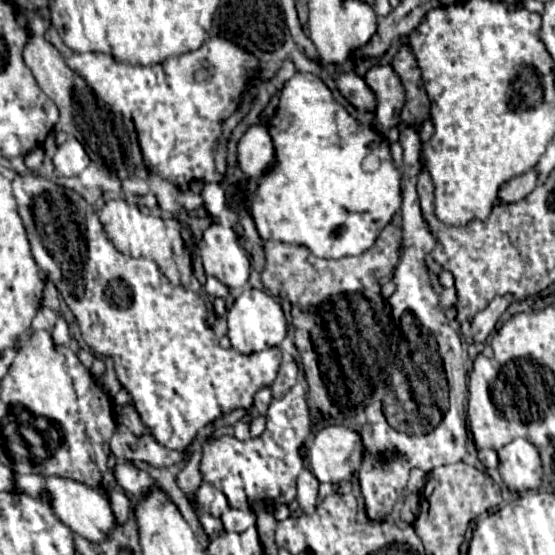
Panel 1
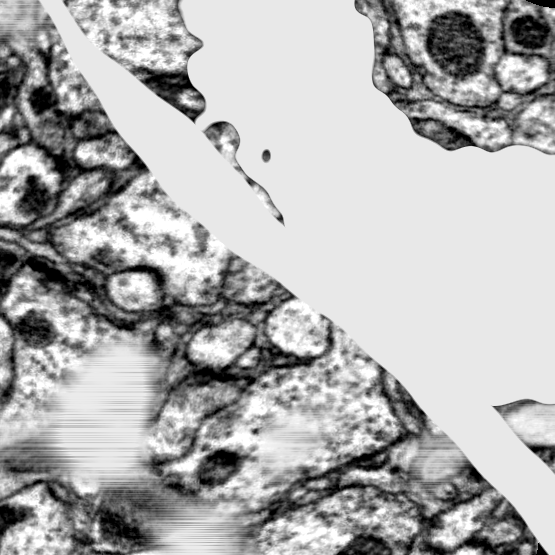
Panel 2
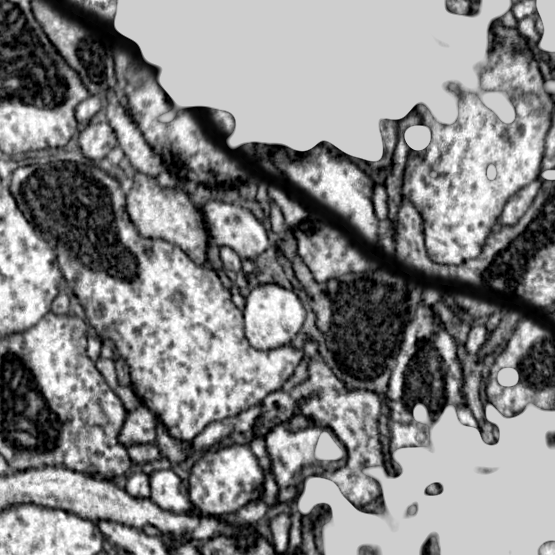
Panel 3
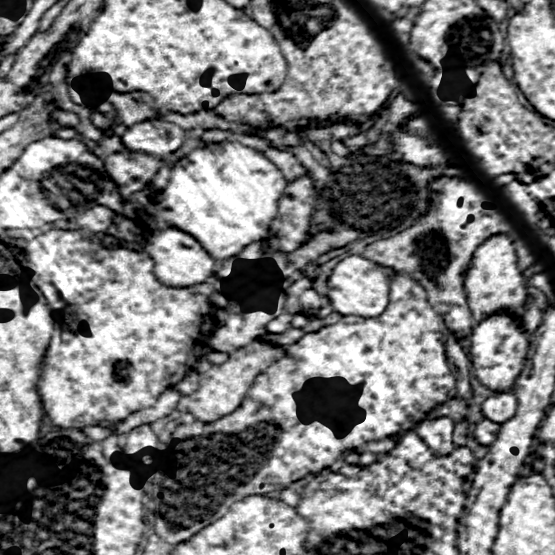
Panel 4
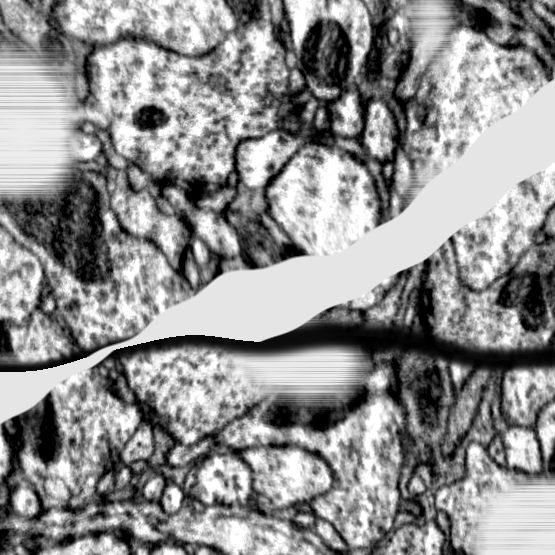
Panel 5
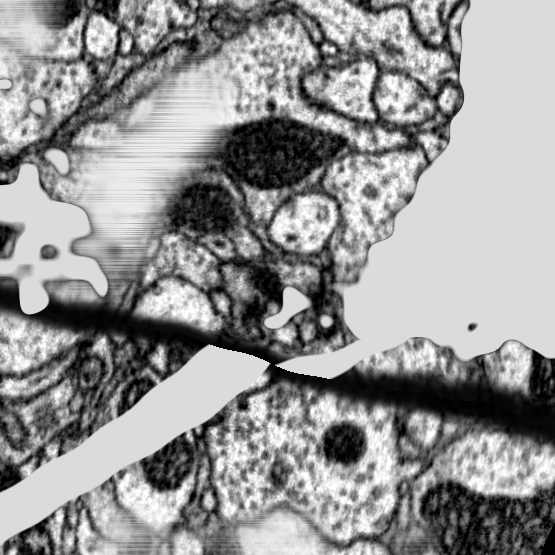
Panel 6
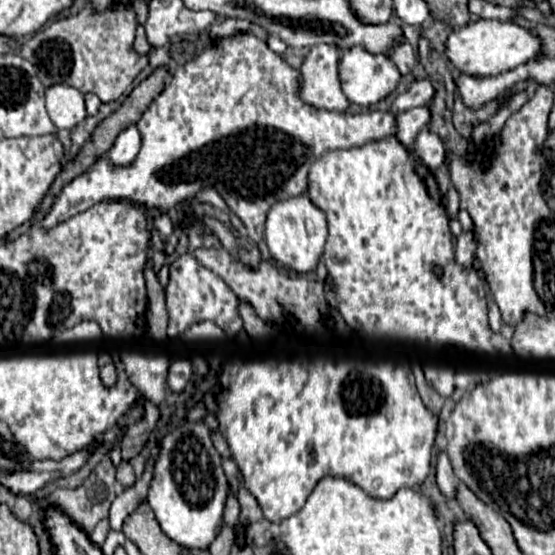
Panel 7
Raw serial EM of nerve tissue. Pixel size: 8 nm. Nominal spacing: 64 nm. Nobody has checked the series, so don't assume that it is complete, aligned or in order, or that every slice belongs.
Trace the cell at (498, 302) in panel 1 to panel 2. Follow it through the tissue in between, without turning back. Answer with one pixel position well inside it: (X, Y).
(398, 70)

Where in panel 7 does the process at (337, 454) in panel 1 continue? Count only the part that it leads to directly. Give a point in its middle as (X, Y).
(319, 85)

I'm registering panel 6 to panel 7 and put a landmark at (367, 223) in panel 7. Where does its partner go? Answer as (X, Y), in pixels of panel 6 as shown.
(380, 218)

